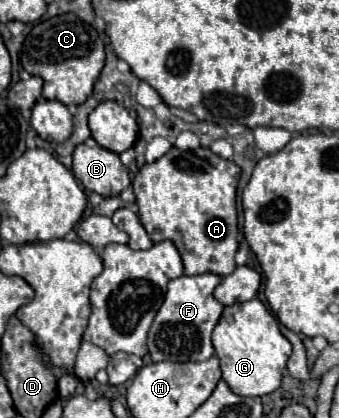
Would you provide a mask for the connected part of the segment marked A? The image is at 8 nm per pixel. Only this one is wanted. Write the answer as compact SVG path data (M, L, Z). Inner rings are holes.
M172 147L164 157L154 163L146 163L132 181L138 205L138 217L148 231L148 237L158 243L170 239L182 255L184 273L200 275L200 273L216 273L230 275L236 269L234 255L238 251L238 213L236 213L236 187L238 187L240 167L212 153L208 147L198 147L190 151L180 151Z

